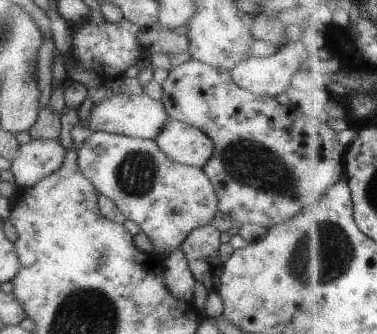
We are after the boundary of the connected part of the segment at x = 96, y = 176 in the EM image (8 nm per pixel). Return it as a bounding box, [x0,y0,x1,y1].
[76,131,219,258]

